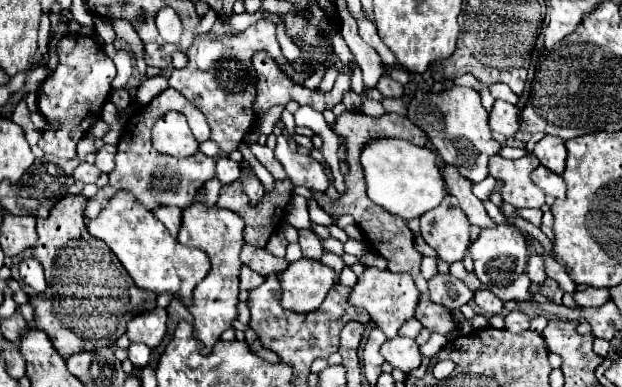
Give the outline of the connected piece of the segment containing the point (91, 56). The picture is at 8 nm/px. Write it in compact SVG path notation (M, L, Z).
M70 34L64 36L58 45L58 65L56 72L46 78L40 86L40 112L48 120L58 120L60 130L56 132L44 132L38 146L44 150L44 154L60 156L60 158L74 158L76 156L76 144L82 136L98 122L100 110L108 100L110 94L110 82L116 76L114 62L102 52L102 46L88 36Z

